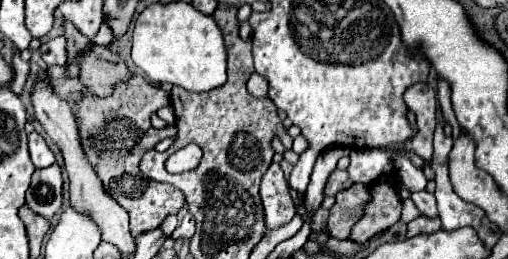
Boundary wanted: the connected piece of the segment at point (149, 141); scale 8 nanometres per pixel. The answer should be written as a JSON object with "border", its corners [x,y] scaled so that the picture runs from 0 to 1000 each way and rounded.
{"border":[[[258,290],[250,313],[238,313],[226,328],[226,351],[211,375],[183,367],[175,351],[163,351],[156,382],[148,390],[148,467],[156,490],[156,529],[163,583],[195,676],[207,737],[258,830],[258,907],[270,915],[285,892],[301,892],[317,869],[317,853],[329,830],[341,830],[356,807],[364,761],[352,730],[329,707],[309,707],[289,691],[274,660],[278,606],[305,575],[313,544],[325,529],[344,521],[344,490],[329,498],[305,498],[297,483],[297,444],[313,421],[337,398],[337,375],[317,336],[305,336],[289,320],[278,290]]]}

